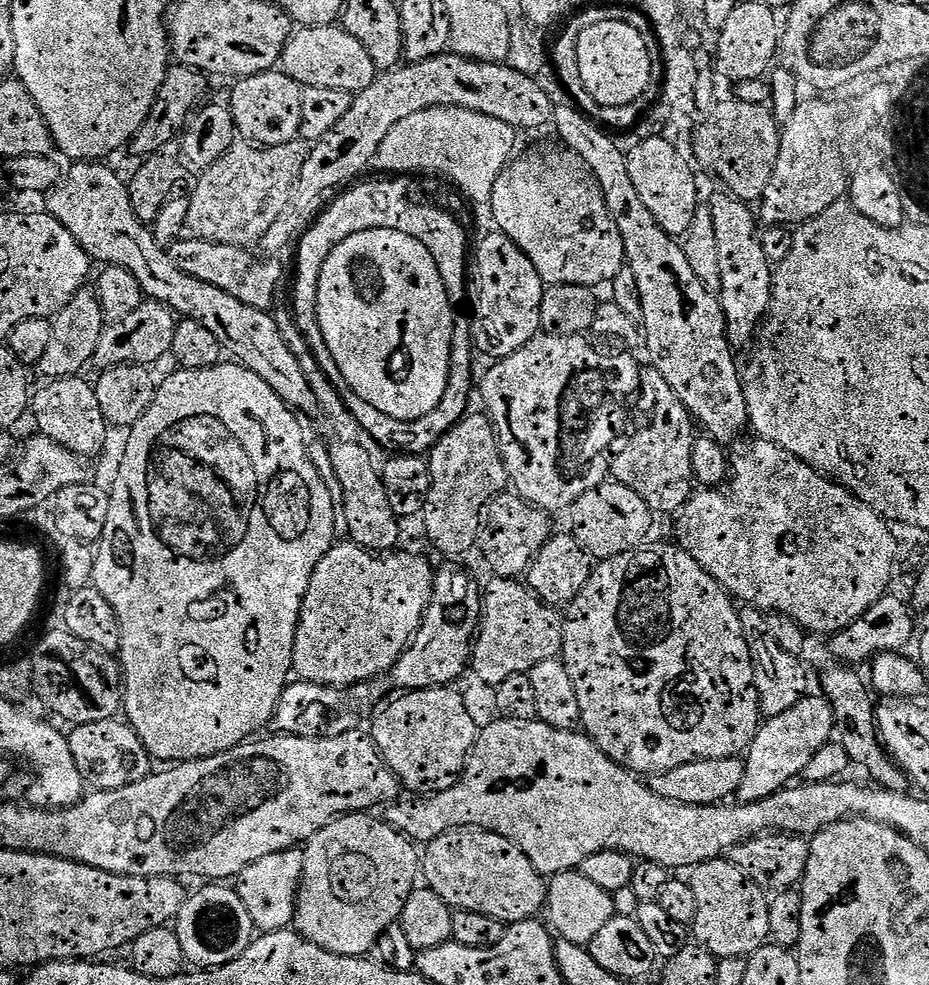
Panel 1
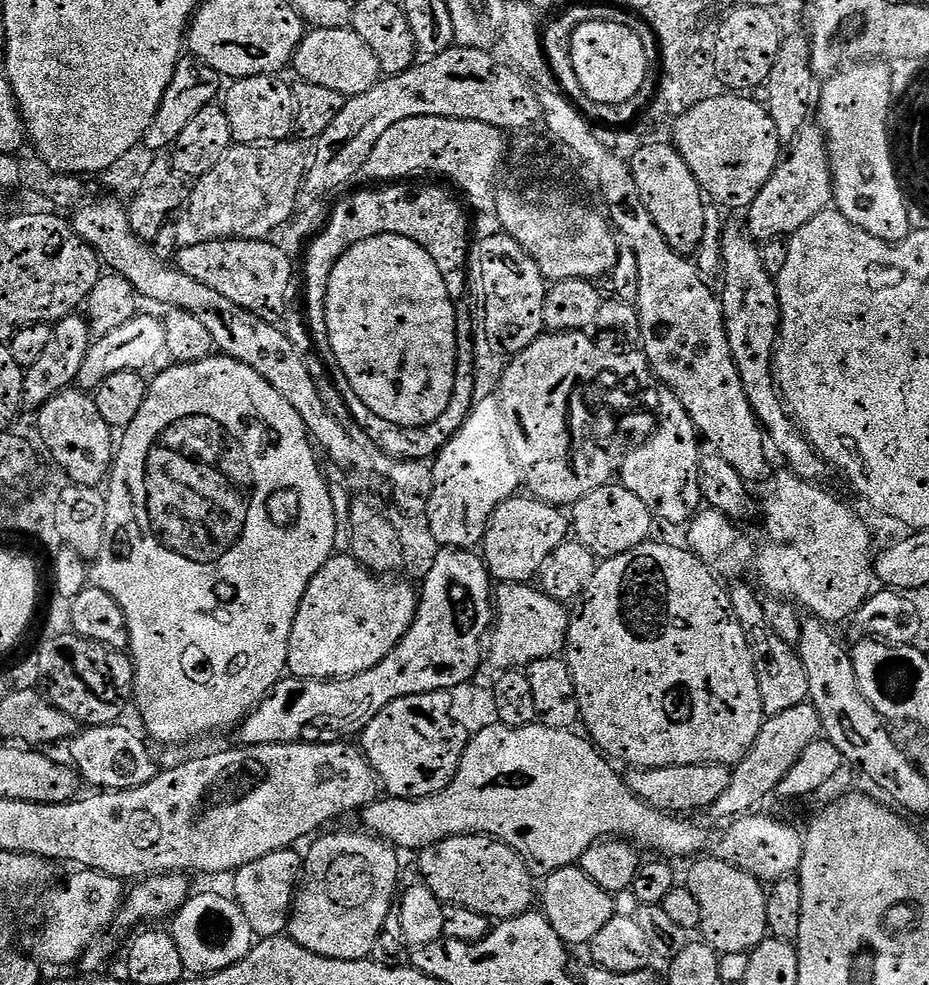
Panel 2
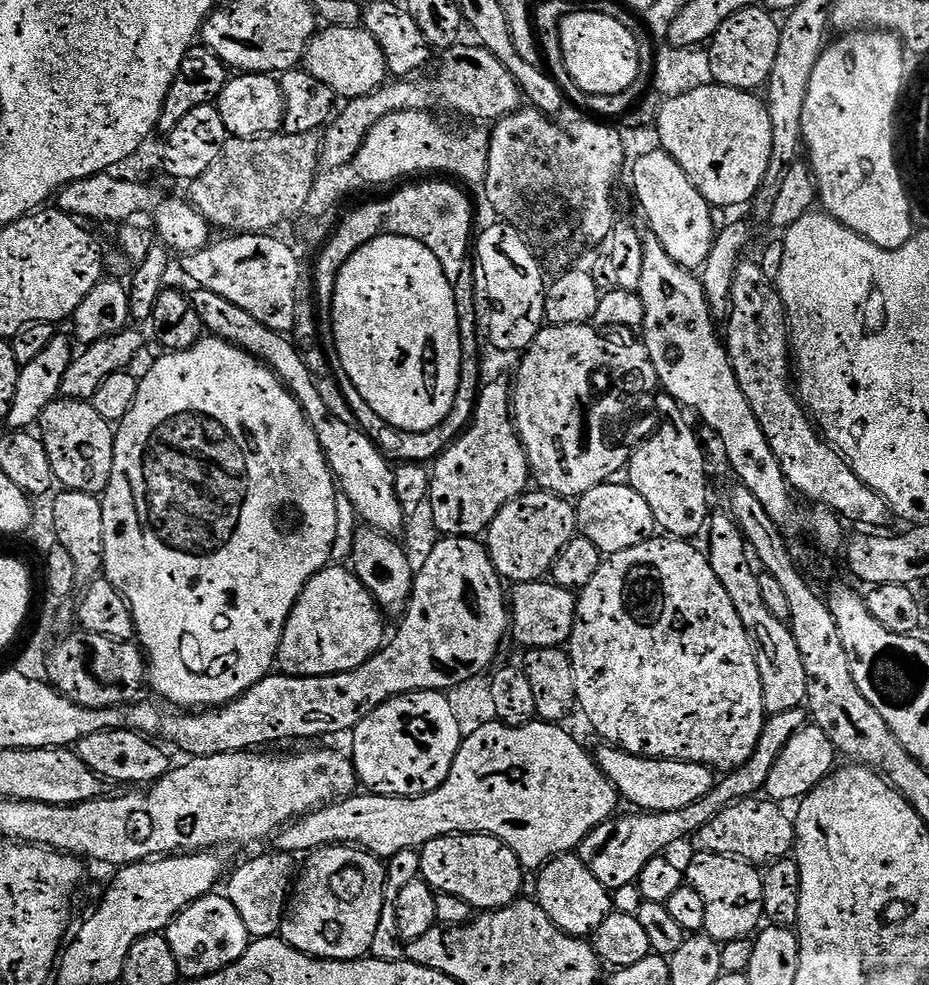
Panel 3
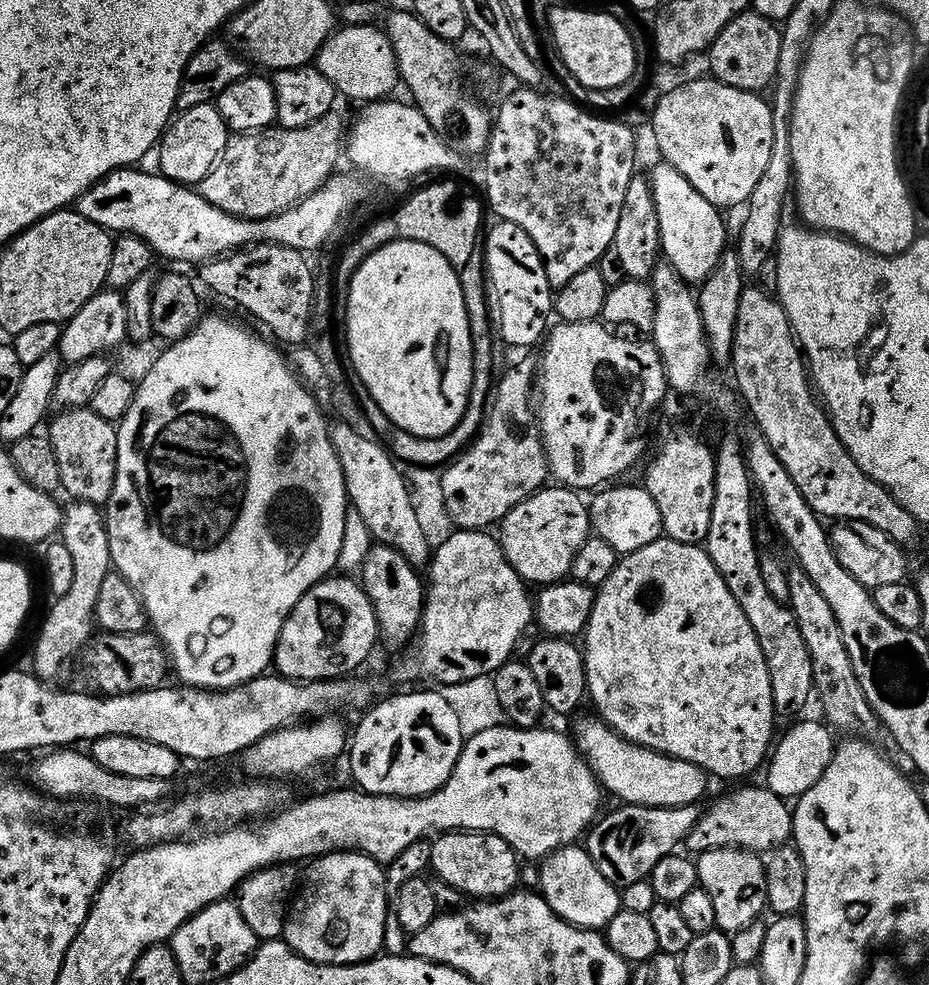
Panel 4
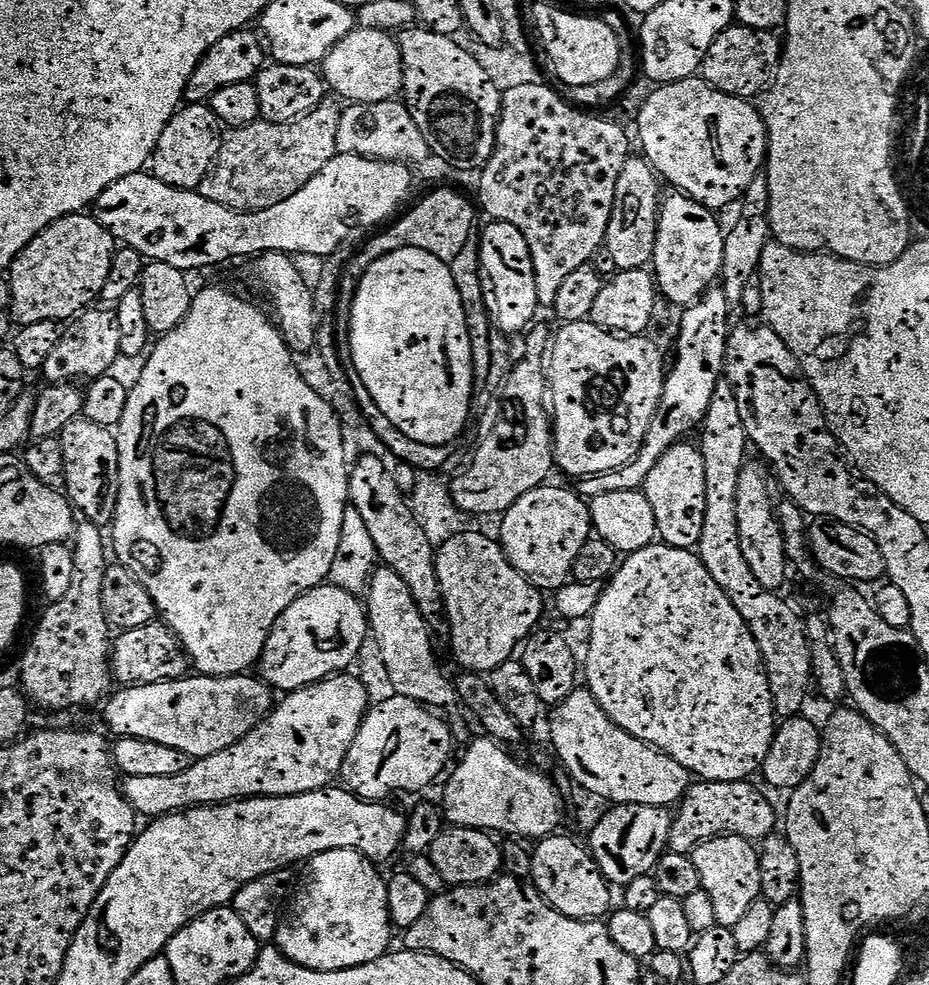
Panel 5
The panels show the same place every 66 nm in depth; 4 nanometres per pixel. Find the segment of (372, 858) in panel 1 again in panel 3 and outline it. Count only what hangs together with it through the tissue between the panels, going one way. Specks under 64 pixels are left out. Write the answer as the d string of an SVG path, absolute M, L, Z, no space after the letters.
M333 844L318 848L307 857L308 865L303 865L295 881L290 903L284 909L284 927L278 935L291 948L315 956L317 960L358 960L367 957L372 951L374 930L378 930L378 918L382 918L382 906L386 899L384 887L388 876L384 873L385 861L373 856L359 846Z

